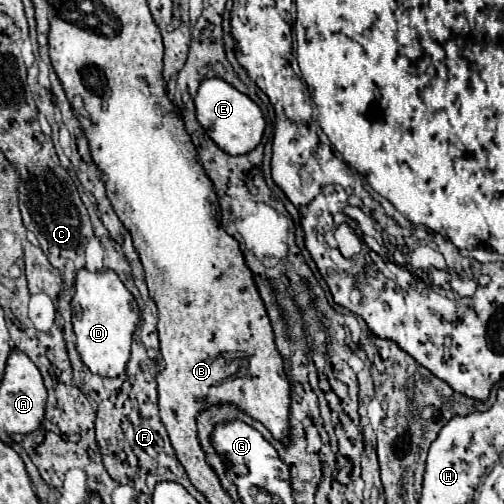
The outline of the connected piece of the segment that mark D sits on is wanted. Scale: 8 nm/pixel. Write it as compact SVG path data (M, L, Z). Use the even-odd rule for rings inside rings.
M81 268L75 278L75 296L71 300L73 308L73 332L75 346L83 364L99 376L117 376L125 370L129 360L129 350L133 342L133 332L139 324L139 306L133 294L123 286L113 270L89 272Z

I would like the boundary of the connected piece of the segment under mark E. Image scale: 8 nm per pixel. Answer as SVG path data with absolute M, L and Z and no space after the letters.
M209 78L199 86L199 92L195 96L195 110L197 110L197 120L203 126L203 130L209 134L209 138L223 152L231 156L249 154L263 136L265 118L261 108L251 98L247 98L245 94L241 94L221 78Z

